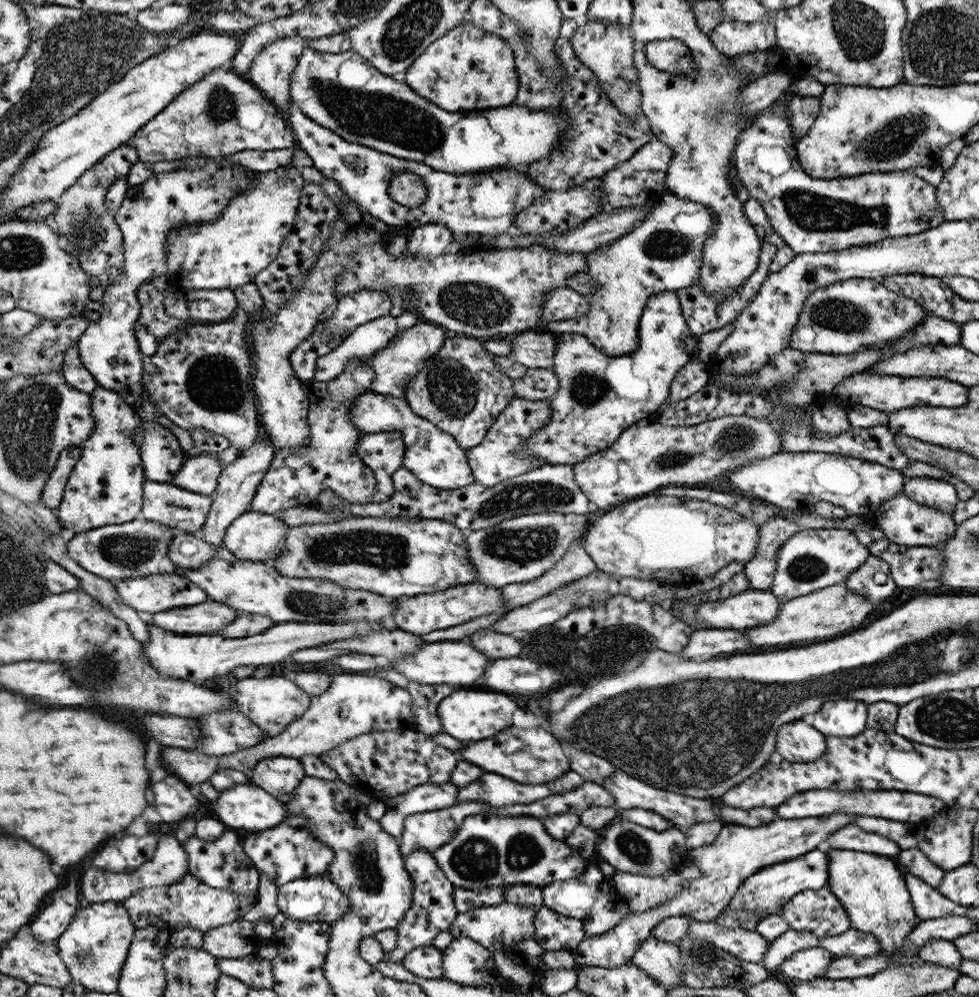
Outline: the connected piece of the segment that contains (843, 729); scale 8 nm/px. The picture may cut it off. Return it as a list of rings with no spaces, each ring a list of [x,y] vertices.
[[[854,699],[825,702],[814,714],[812,726],[826,737],[854,737],[867,728],[868,705]]]

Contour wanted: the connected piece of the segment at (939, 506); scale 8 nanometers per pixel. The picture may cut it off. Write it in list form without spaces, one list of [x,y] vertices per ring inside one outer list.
[[[912,477],[906,479],[903,492],[908,498],[939,512],[953,513],[959,498],[956,487],[949,482],[930,477]]]

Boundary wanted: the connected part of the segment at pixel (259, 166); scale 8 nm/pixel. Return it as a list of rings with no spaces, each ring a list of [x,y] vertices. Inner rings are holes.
[[[293,148],[282,150],[244,150],[226,156],[232,164],[244,167],[250,172],[268,172],[280,167],[292,166]]]

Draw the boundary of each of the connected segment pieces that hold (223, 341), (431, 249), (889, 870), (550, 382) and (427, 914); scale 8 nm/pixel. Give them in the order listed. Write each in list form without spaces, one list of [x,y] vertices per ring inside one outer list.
[[[238,308],[229,320],[211,323],[193,323],[160,338],[158,350],[144,357],[145,372],[142,376],[144,392],[156,403],[156,409],[172,422],[188,431],[201,428],[230,439],[230,447],[238,447],[238,457],[254,444],[258,436],[256,396],[252,392],[252,360],[248,350],[248,314]]]
[[[424,224],[411,232],[407,245],[408,255],[438,257],[444,255],[451,244],[452,231],[444,224]]]
[[[831,849],[829,855],[828,887],[836,895],[840,904],[844,906],[851,927],[866,934],[872,934],[878,944],[879,952],[888,956],[888,967],[906,966],[912,962],[919,962],[918,952],[900,953],[900,959],[894,960],[896,952],[906,946],[906,936],[916,928],[920,921],[912,905],[912,897],[908,892],[903,874],[897,868],[894,858],[882,857],[868,852],[854,850]]]
[[[529,369],[523,378],[516,378],[513,398],[550,400],[558,391],[559,383],[551,369]]]
[[[414,850],[404,860],[405,870],[412,877],[412,906],[408,908],[406,916],[395,928],[397,932],[397,943],[391,953],[386,953],[386,958],[392,962],[402,963],[402,958],[412,952],[415,948],[432,945],[436,935],[442,931],[449,930],[457,917],[457,910],[453,900],[454,885],[446,878],[432,854],[428,850]]]

